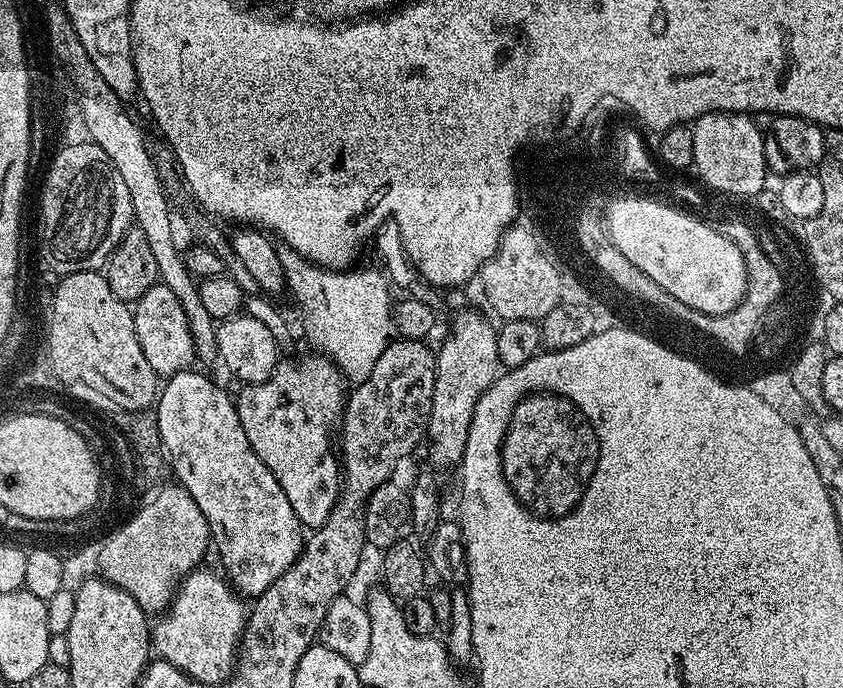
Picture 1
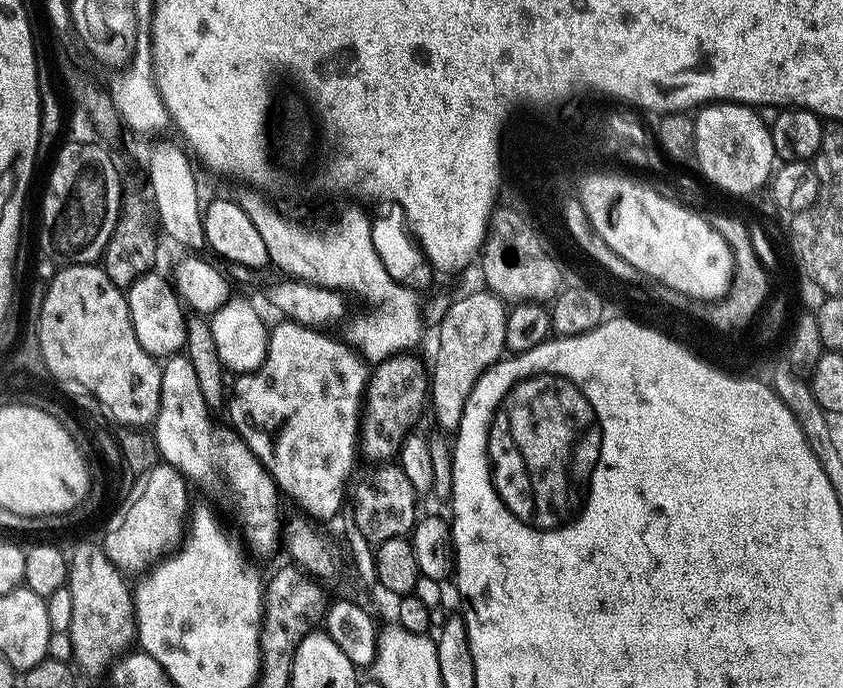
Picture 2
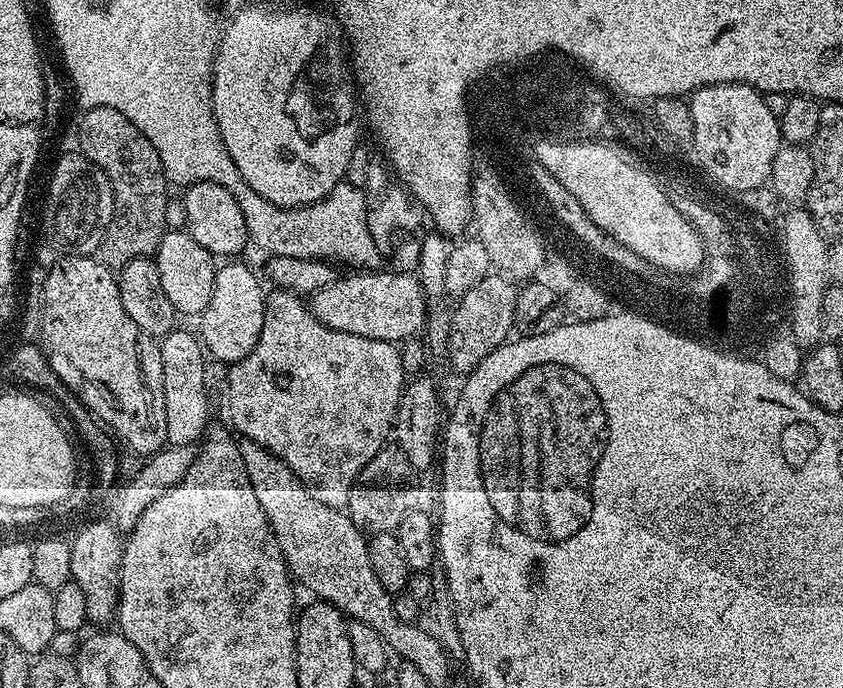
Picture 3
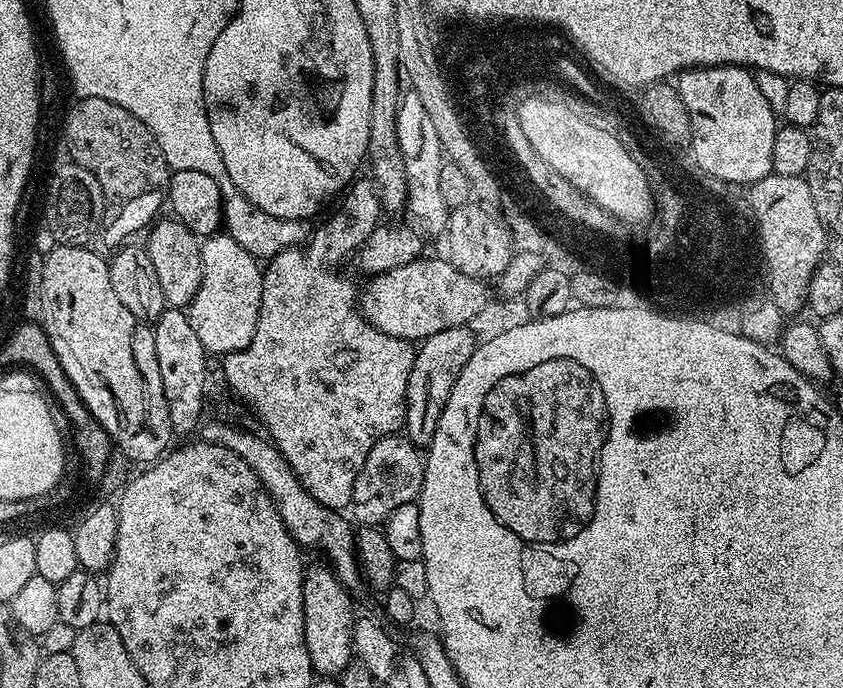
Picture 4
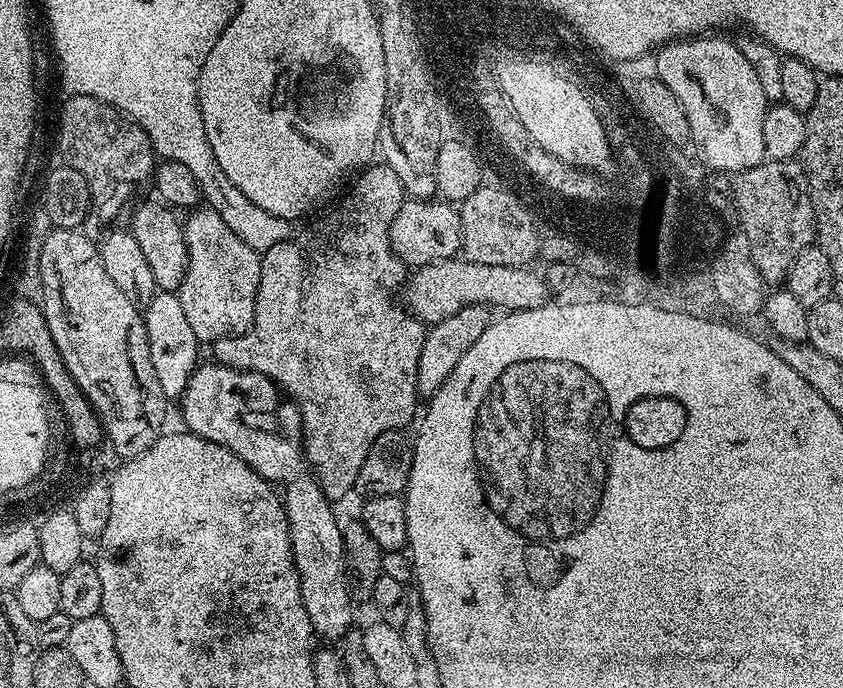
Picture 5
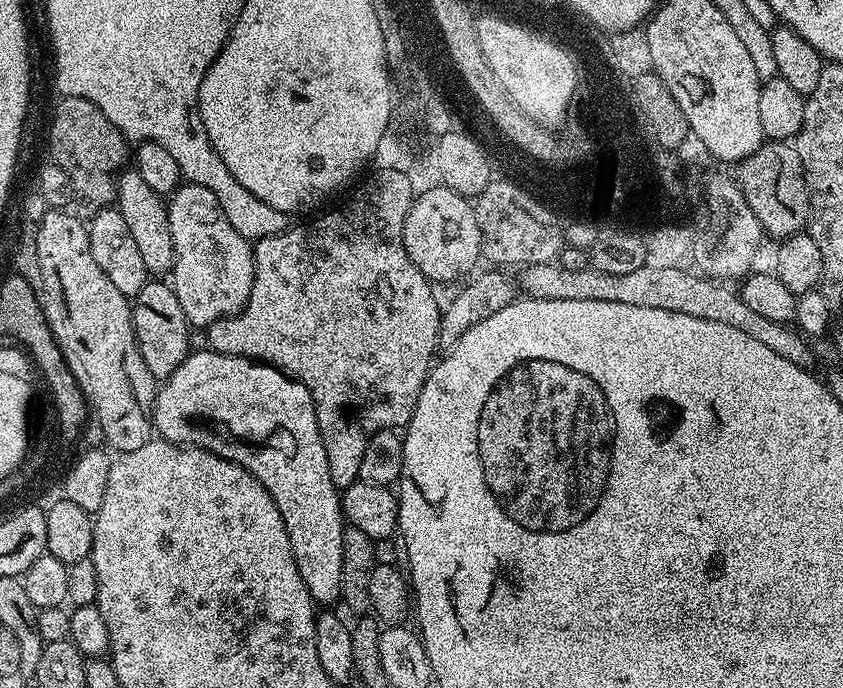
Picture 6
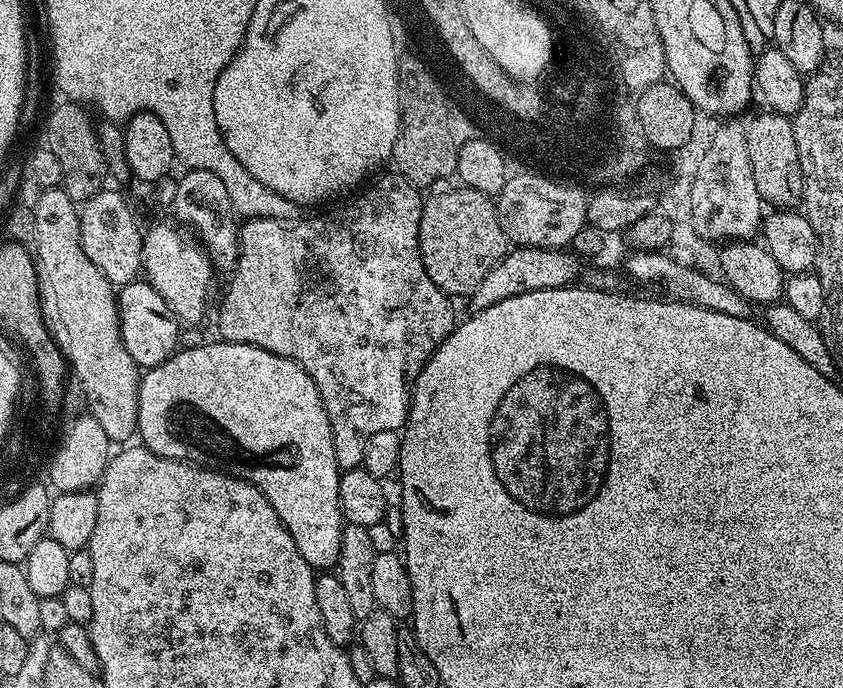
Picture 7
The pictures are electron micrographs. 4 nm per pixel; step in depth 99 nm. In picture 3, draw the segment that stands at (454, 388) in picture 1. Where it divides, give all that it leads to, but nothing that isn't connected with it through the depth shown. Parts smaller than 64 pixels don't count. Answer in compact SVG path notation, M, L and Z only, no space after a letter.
M489 274L455 301L446 353L446 360L452 363L454 371L461 374L471 372L513 335L517 291L517 285L504 274Z

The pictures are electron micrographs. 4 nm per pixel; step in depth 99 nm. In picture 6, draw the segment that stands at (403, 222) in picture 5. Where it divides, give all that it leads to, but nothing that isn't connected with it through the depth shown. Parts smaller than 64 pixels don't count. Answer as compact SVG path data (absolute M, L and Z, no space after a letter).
M429 186L421 191L413 199L410 214L406 214L404 245L406 246L406 254L410 254L410 262L414 262L414 266L418 266L418 270L422 270L422 274L428 280L437 285L448 284L451 280L461 279L460 281L463 281L473 271L471 268L479 261L481 262L484 251L483 232L479 228L473 201L469 197L443 186Z

